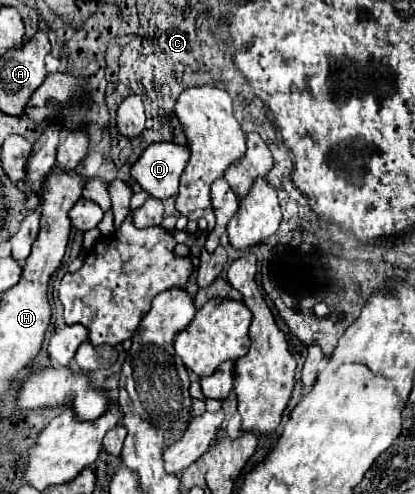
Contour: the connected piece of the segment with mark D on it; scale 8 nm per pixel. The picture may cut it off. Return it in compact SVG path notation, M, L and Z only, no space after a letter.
M172 141L152 143L132 165L132 177L152 197L168 199L178 193L178 181L188 159L188 147L176 145Z

